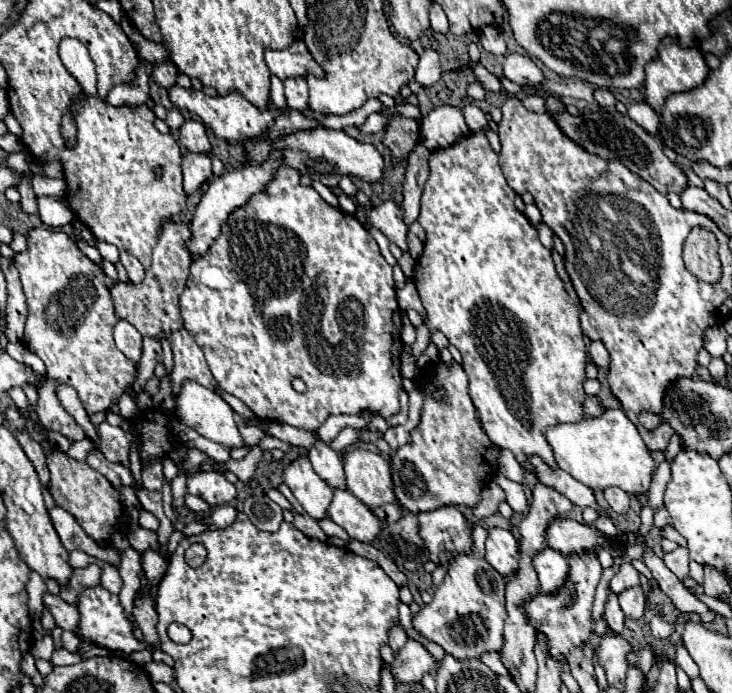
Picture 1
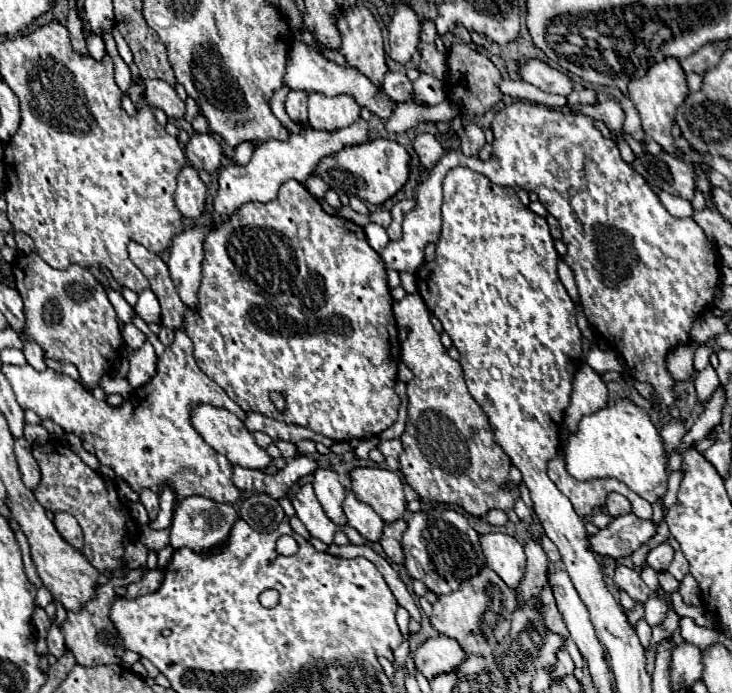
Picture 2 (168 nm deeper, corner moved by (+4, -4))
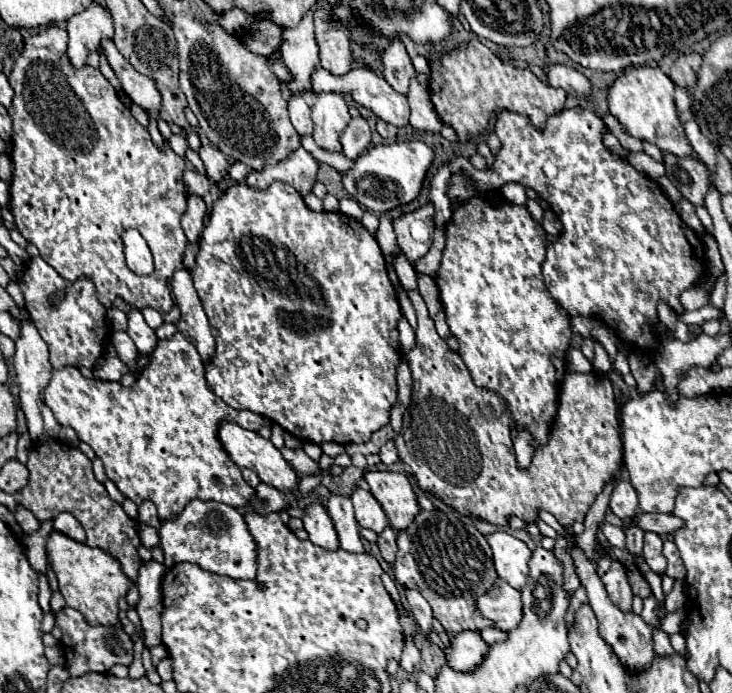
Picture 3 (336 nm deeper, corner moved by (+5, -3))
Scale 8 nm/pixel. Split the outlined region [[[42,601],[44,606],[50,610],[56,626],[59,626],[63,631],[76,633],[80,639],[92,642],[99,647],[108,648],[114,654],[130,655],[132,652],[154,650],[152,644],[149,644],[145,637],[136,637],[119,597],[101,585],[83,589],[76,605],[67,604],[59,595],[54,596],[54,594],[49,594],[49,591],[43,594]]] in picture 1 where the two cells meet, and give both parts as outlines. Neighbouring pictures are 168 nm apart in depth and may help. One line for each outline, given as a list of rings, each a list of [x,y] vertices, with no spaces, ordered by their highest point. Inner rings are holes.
[[[103,586],[83,589],[76,605],[80,614],[79,631],[77,633],[80,639],[92,642],[99,647],[108,648],[114,654],[125,653],[125,655],[130,655],[132,652],[154,650],[152,644],[149,644],[145,637],[136,637],[119,597],[103,588]]]
[[[49,591],[43,594],[42,601],[44,606],[50,610],[56,626],[63,631],[78,633],[80,614],[77,605],[67,604],[59,595],[54,596],[54,594],[49,594]]]

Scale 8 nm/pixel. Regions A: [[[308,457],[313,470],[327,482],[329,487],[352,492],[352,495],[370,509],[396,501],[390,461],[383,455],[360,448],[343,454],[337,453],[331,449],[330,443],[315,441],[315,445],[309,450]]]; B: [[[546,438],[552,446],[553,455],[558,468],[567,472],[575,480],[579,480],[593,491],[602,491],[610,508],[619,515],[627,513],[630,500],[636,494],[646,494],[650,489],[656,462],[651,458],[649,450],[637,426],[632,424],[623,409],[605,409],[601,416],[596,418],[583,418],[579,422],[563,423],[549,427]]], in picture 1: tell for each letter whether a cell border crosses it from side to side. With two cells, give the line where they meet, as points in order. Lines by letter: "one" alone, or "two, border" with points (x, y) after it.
A: two, border (343, 454), (341, 456), (346, 488)
B: two, border (601, 490), (608, 486), (616, 486), (631, 496)

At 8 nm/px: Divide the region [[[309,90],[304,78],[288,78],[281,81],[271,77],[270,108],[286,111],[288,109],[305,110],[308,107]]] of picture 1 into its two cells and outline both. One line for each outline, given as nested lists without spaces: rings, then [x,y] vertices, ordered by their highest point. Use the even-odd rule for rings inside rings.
[[[274,75],[271,77],[270,108],[275,111],[288,110],[283,81]]]
[[[288,78],[283,81],[288,109],[305,110],[308,107],[309,90],[304,78]]]

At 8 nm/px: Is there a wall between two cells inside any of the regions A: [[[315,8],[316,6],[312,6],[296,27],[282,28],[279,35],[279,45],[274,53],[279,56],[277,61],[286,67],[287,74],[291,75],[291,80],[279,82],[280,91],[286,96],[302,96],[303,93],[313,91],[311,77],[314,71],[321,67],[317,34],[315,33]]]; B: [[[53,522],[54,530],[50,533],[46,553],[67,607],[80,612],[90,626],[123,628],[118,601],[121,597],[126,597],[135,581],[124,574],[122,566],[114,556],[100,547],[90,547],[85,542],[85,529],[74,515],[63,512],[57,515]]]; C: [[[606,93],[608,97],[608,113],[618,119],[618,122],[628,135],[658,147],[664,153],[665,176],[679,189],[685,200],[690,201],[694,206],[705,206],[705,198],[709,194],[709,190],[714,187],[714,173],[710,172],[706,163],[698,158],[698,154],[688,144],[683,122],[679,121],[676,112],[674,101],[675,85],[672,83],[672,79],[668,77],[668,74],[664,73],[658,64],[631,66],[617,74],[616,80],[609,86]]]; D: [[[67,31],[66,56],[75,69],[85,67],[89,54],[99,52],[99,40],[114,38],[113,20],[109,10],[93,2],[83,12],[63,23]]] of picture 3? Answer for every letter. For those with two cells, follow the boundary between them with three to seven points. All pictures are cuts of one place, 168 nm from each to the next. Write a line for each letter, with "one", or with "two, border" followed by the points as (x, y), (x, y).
A: one
B: two, border (53, 530), (69, 536), (84, 542)
C: two, border (664, 154), (671, 152), (679, 155), (692, 155), (697, 158)
D: one

